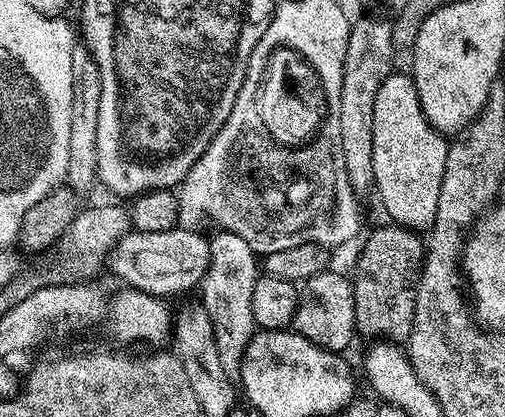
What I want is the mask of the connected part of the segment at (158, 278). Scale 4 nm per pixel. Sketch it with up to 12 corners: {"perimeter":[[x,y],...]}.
{"perimeter":[[191,227],[127,232],[109,256],[160,299],[202,282],[210,240]]}

